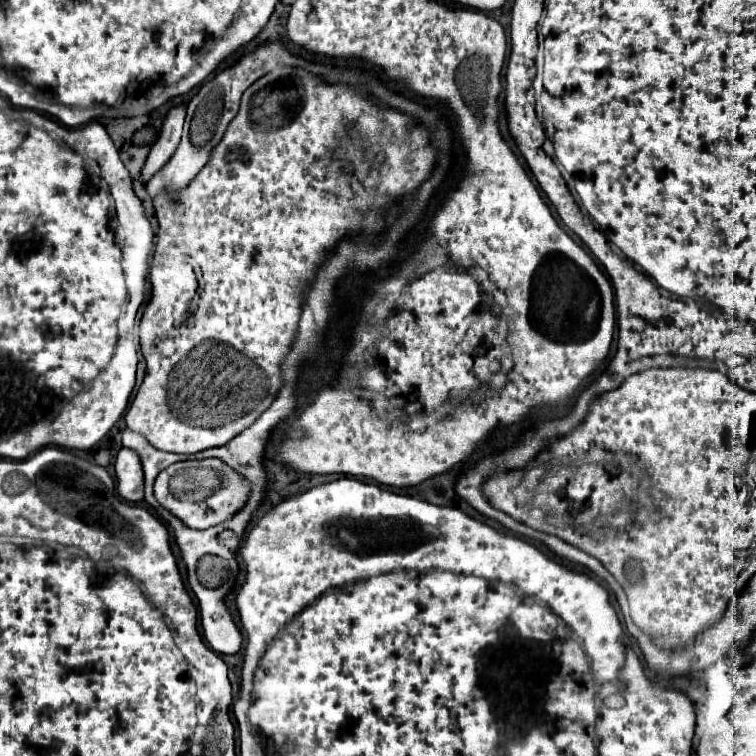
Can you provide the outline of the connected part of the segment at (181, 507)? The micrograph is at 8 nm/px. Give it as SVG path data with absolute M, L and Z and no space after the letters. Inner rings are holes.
M181 461L163 469L153 485L153 495L169 513L173 513L185 527L207 529L223 523L231 513L239 511L249 495L249 485L241 477L223 465L223 461Z

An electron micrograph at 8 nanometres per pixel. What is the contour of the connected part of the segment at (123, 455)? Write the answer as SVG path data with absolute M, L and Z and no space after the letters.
M121 449L115 461L117 475L117 493L125 501L141 501L143 499L143 469L139 465L139 457L131 453L131 449Z

